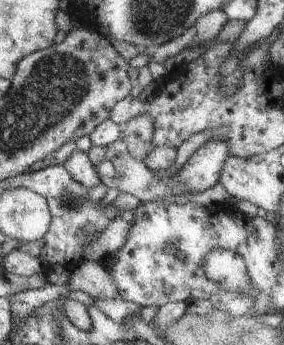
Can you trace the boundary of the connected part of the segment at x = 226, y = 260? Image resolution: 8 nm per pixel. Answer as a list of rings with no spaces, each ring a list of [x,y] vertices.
[[[217,248],[203,258],[205,275],[228,292],[252,295],[252,281],[246,271],[246,261],[233,250]]]

